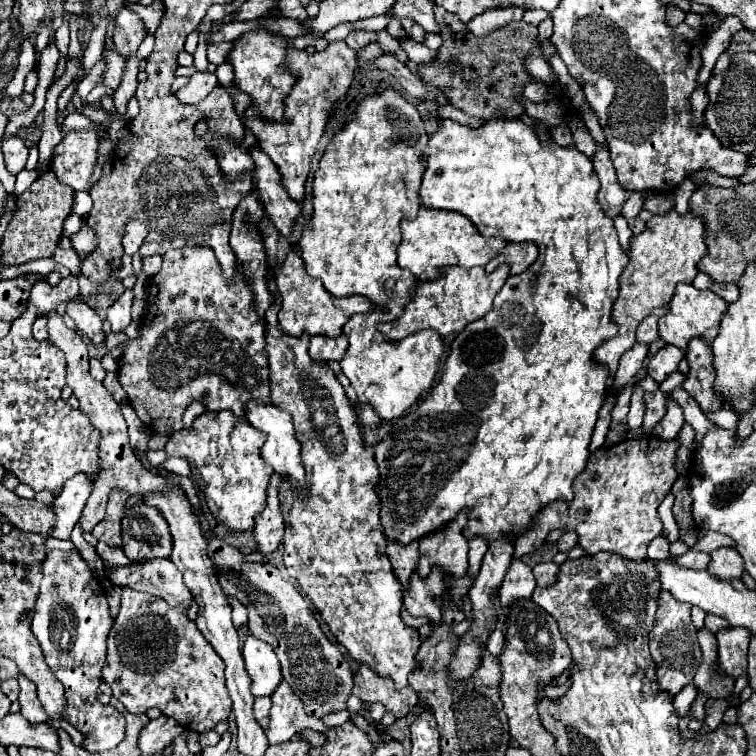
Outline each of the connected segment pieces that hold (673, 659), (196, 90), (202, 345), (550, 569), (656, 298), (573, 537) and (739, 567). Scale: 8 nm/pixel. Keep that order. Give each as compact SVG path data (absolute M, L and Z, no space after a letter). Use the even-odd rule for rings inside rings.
M668 591L660 593L656 621L650 635L650 653L652 653L652 659L656 661L660 687L664 687L664 691L672 691L672 695L676 695L686 683L694 679L694 673L700 665L700 647L696 639L698 631L690 621L690 609L692 609L690 603L676 601Z
M198 71L190 77L188 85L184 89L180 89L176 95L182 103L198 103L202 101L214 87L218 85L218 79L214 73L208 71Z
M208 247L170 249L162 259L160 273L150 279L148 313L142 321L140 337L124 341L120 385L128 393L128 401L136 409L136 415L152 431L172 435L182 429L182 413L192 401L204 403L208 411L232 411L236 419L246 419L248 401L270 405L264 323L252 307L252 295L240 269L232 283L226 283L220 263Z
M538 563L538 565L534 565L532 573L536 577L536 585L538 587L550 587L556 581L556 571L558 571L556 563Z
M670 209L662 215L652 215L650 221L646 221L646 229L632 237L632 249L628 251L630 263L620 275L620 295L614 303L612 317L618 323L618 335L608 339L596 349L596 359L606 363L610 367L610 379L608 389L612 389L612 375L618 367L618 359L624 351L628 351L636 339L636 327L638 323L652 313L656 307L664 307L670 303L676 283L692 283L698 275L698 263L708 253L706 245L706 225L704 217L696 215L692 211L686 211L680 215L678 211Z
M564 533L558 541L556 541L556 547L558 547L558 551L562 551L562 553L566 553L566 551L570 551L574 545L576 545L576 541L578 541L577 533Z
M720 547L710 553L710 563L706 571L716 579L734 581L742 579L746 569L744 569L744 559L736 547Z

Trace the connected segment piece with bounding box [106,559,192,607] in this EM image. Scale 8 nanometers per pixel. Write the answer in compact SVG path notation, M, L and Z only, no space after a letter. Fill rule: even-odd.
M140 559L124 567L108 567L106 571L112 585L146 591L166 599L172 607L180 603L188 607L192 601L190 589L184 585L180 571L176 571L170 559Z

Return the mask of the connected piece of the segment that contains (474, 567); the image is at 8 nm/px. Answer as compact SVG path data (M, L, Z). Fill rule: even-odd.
M476 535L476 537L472 537L470 539L470 571L468 571L468 575L470 577L474 577L476 573L478 573L478 569L480 569L480 563L482 563L482 557L484 557L484 553L486 553L486 539L484 537L480 537L480 535Z

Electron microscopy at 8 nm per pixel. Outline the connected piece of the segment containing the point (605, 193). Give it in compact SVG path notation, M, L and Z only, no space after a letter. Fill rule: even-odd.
M596 143L596 153L592 157L592 165L594 165L594 171L600 179L598 203L602 205L604 213L608 217L616 217L620 213L622 205L626 203L626 199L630 197L630 191L624 191L624 187L620 187L606 145Z

